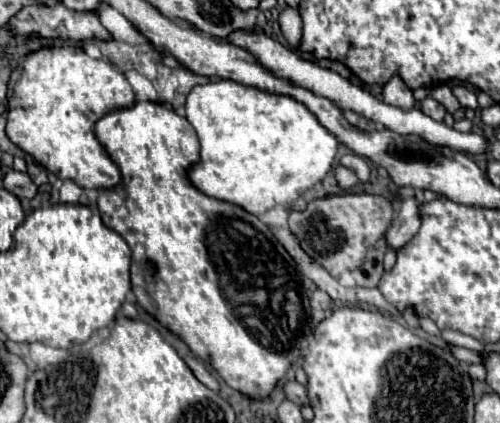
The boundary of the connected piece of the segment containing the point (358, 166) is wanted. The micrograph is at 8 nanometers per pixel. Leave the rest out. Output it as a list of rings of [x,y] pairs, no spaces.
[[[347,154],[347,156],[343,156],[339,160],[339,164],[345,166],[345,168],[349,168],[349,170],[353,170],[361,182],[367,182],[369,180],[369,166],[367,166],[367,162],[361,156]]]

